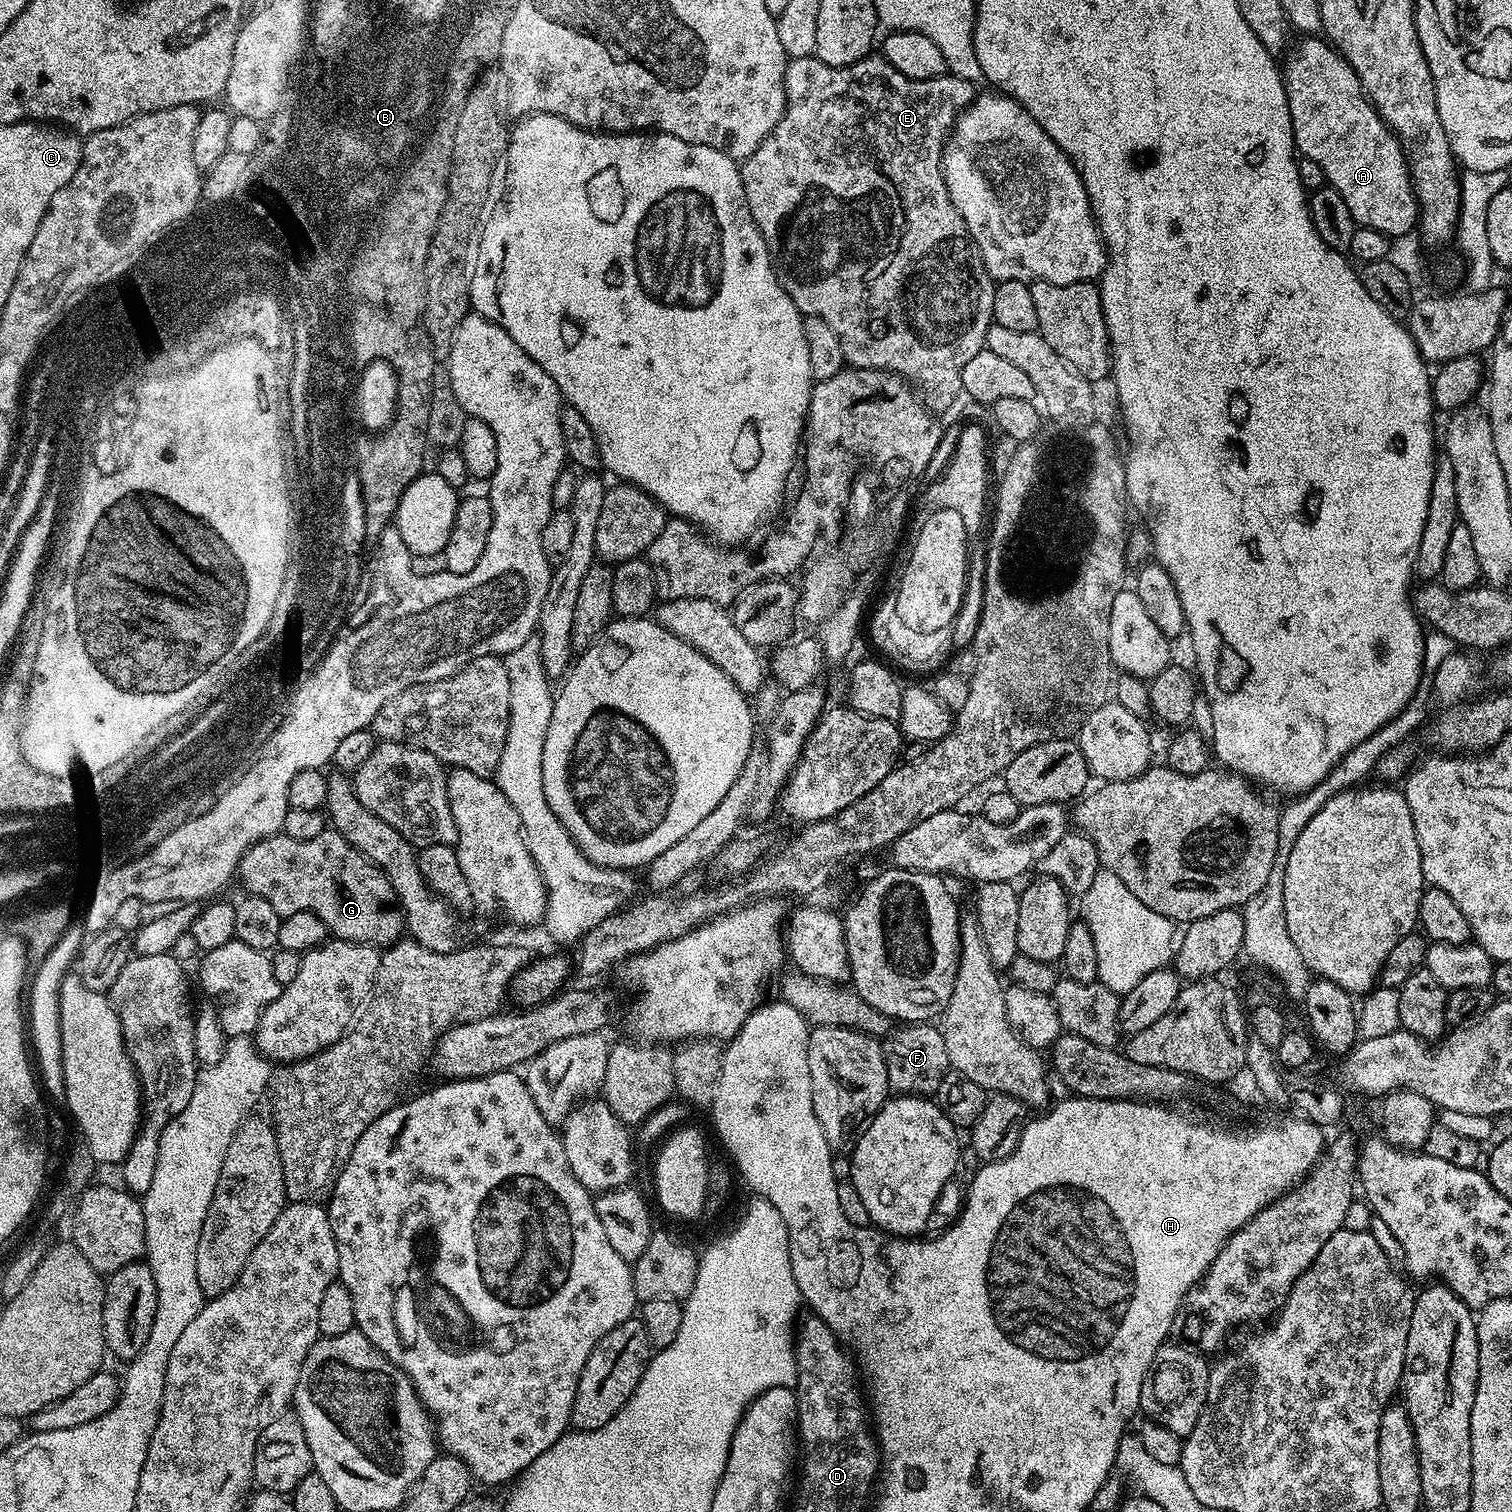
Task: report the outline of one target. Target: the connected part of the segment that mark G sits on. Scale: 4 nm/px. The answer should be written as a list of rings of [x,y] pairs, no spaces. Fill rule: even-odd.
[[[325,830],[318,833],[314,838],[309,840],[291,840],[286,834],[277,834],[275,836],[267,836],[265,840],[259,840],[252,849],[240,860],[238,869],[238,880],[245,884],[249,893],[264,896],[266,902],[270,902],[270,906],[274,906],[274,910],[281,918],[290,914],[298,914],[299,912],[309,912],[310,914],[318,914],[318,918],[322,918],[322,922],[328,927],[329,933],[333,937],[342,940],[352,940],[356,944],[370,944],[373,946],[387,946],[396,943],[405,935],[406,925],[404,923],[404,910],[398,906],[396,891],[390,886],[390,882],[386,878],[386,874],[382,874],[380,868],[375,868],[368,859],[359,852],[354,846],[350,846],[350,842],[346,842],[346,838],[342,838],[342,834],[338,834],[335,830]]]

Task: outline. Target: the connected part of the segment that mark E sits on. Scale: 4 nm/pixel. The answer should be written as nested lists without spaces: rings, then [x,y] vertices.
[[[880,54],[866,55],[844,68],[826,66],[826,62],[815,55],[794,58],[786,66],[786,106],[778,126],[774,126],[762,146],[758,146],[758,150],[754,150],[754,154],[750,154],[750,158],[740,164],[740,177],[750,214],[772,255],[776,278],[786,294],[790,294],[801,316],[822,318],[822,322],[827,322],[834,329],[834,334],[838,334],[838,342],[842,342],[844,359],[851,367],[893,372],[921,389],[929,388],[944,404],[950,403],[952,391],[960,388],[962,366],[966,366],[974,354],[985,351],[984,339],[986,330],[992,324],[994,290],[997,286],[997,281],[993,280],[982,262],[970,230],[966,230],[962,214],[958,214],[954,202],[950,202],[942,167],[944,145],[948,143],[957,116],[976,99],[976,87],[973,81],[951,74],[935,76],[929,80],[906,78],[906,74],[890,66],[890,62]]]

